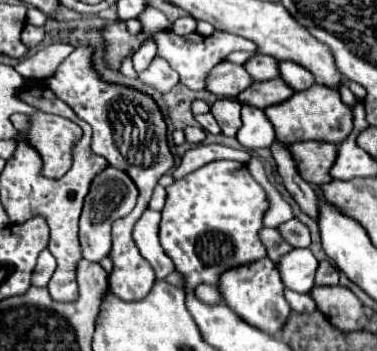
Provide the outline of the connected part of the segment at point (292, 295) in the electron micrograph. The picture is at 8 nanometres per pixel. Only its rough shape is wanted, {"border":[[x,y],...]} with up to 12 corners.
{"border":[[285,289],[285,299],[295,313],[313,313],[311,295]]}

